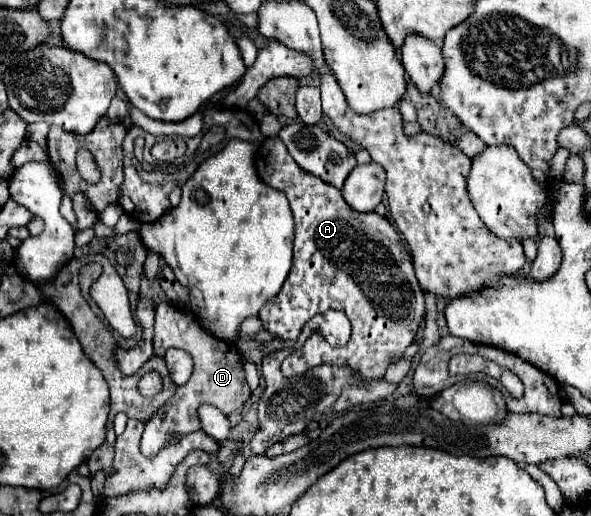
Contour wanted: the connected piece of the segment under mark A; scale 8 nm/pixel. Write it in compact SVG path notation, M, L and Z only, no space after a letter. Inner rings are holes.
M267 137L263 141L263 145L255 153L255 169L265 185L281 189L287 195L295 219L293 267L275 299L267 301L261 307L259 317L263 319L263 327L279 339L297 339L305 325L305 319L313 319L315 315L325 313L329 309L343 311L353 327L351 339L345 347L331 347L329 363L323 364L349 365L363 379L383 377L387 367L393 361L397 361L403 355L403 351L413 343L415 331L419 329L419 323L425 315L423 289L419 287L411 257L407 249L401 245L399 233L385 217L377 215L375 211L359 213L351 209L337 187L331 187L329 183L315 179L315 175L307 175L307 171L299 171L299 165L295 165L291 155L287 155L287 149L283 147L283 141L279 137ZM377 327L399 327L399 343L391 341L391 337Z

